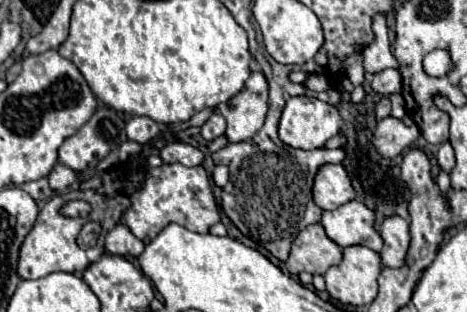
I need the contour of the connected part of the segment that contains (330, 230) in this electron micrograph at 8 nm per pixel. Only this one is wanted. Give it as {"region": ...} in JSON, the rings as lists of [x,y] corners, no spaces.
{"region":[[[352,200],[336,210],[324,212],[320,222],[328,238],[332,238],[338,246],[344,248],[348,244],[362,244],[380,252],[384,244],[374,228],[374,218],[374,212],[366,204]]]}

